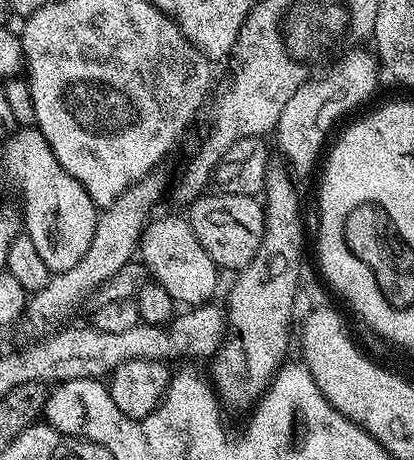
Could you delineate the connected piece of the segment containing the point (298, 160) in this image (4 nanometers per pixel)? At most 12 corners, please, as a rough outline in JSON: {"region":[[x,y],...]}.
{"region":[[350,49],[284,105],[278,151],[295,176],[377,89],[379,60]]}

